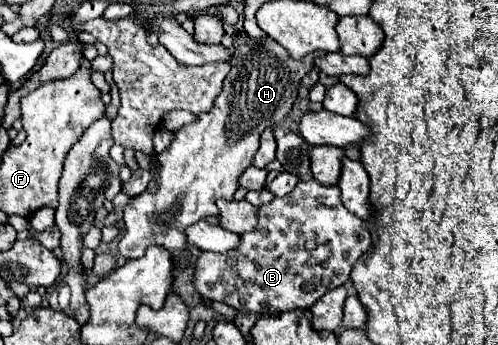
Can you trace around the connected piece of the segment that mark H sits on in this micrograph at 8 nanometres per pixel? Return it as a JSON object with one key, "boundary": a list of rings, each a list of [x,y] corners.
{"boundary":[[[266,36],[260,42],[254,40],[252,46],[236,42],[230,66],[232,66],[232,70],[224,80],[222,94],[216,98],[216,110],[212,110],[210,114],[198,116],[196,122],[186,124],[182,130],[178,130],[174,134],[176,138],[170,144],[170,148],[156,156],[158,166],[160,166],[160,170],[156,172],[158,188],[150,188],[148,192],[136,196],[124,208],[124,230],[126,232],[118,244],[118,250],[124,258],[132,260],[132,258],[144,256],[144,250],[148,246],[164,246],[172,254],[174,264],[186,264],[190,260],[190,252],[188,252],[190,244],[186,238],[186,228],[208,216],[220,218],[220,212],[214,202],[218,198],[226,198],[226,200],[234,198],[240,174],[244,172],[244,168],[248,168],[252,164],[252,156],[256,152],[260,134],[268,126],[282,122],[284,116],[290,112],[294,100],[298,98],[300,80],[314,68],[314,58],[312,58],[312,54],[308,54],[308,56],[304,56],[304,60],[292,60],[288,56],[288,52],[284,52],[284,48],[280,48],[280,44],[276,44],[272,38]]]}

